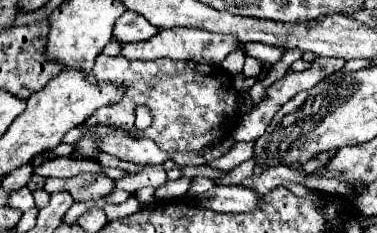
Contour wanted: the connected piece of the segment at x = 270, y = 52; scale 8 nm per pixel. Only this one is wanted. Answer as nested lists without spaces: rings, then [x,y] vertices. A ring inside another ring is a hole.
[[[244,43],[244,47],[246,47],[246,53],[250,55],[250,57],[256,57],[258,61],[270,61],[270,63],[276,63],[282,55],[284,55],[284,51],[282,49],[278,49],[278,47],[272,47],[272,45],[264,45],[264,43]]]

